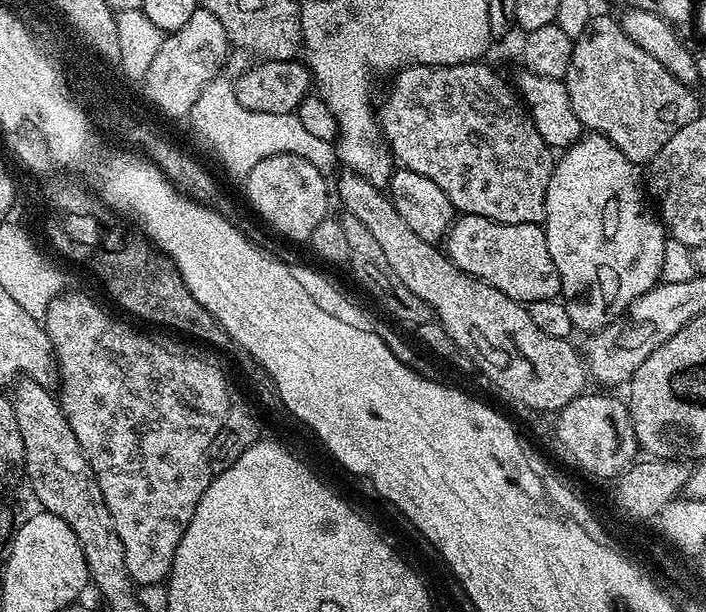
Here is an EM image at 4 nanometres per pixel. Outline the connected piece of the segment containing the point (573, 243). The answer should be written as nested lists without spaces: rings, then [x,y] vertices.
[[[584,134],[576,143],[571,144],[569,148],[563,149],[559,153],[558,159],[552,165],[552,177],[546,186],[546,196],[544,198],[544,222],[543,229],[546,234],[546,246],[550,246],[550,258],[554,258],[554,266],[560,275],[560,290],[563,299],[568,306],[570,322],[573,329],[584,331],[584,334],[591,334],[598,328],[603,328],[609,323],[610,316],[607,316],[608,308],[615,306],[619,300],[628,300],[638,298],[646,294],[652,288],[655,288],[660,280],[660,271],[662,270],[662,254],[664,253],[664,242],[666,239],[666,229],[663,223],[658,219],[657,213],[648,209],[648,204],[644,201],[644,192],[640,189],[640,171],[637,165],[632,163],[614,142],[610,142],[605,136],[599,134]]]

